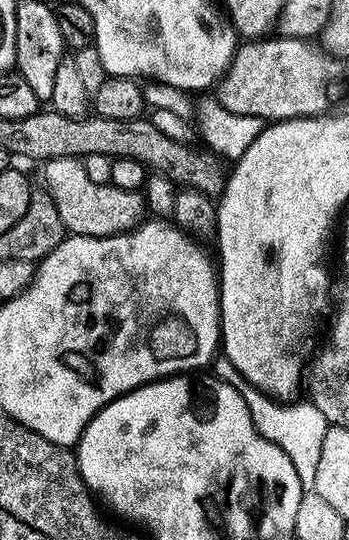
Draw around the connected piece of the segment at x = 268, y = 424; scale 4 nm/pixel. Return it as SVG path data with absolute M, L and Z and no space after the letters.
M223 353L217 354L210 367L216 378L223 383L230 384L234 389L238 389L238 393L242 393L242 397L246 401L246 409L250 409L250 417L254 421L257 433L273 440L274 445L278 445L278 449L282 449L282 453L286 453L286 457L290 457L290 461L294 461L294 469L298 469L298 481L302 481L304 488L312 489L317 476L322 441L330 426L326 417L322 417L322 413L318 413L318 409L310 401L303 401L304 403L281 401L267 395L265 391L258 390L256 386L248 383L236 372L232 362Z

